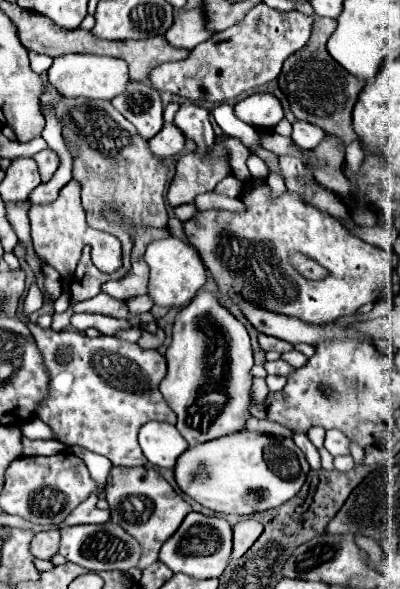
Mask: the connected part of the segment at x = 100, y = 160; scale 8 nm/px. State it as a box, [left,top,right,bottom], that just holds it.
[52,96,168,302]

